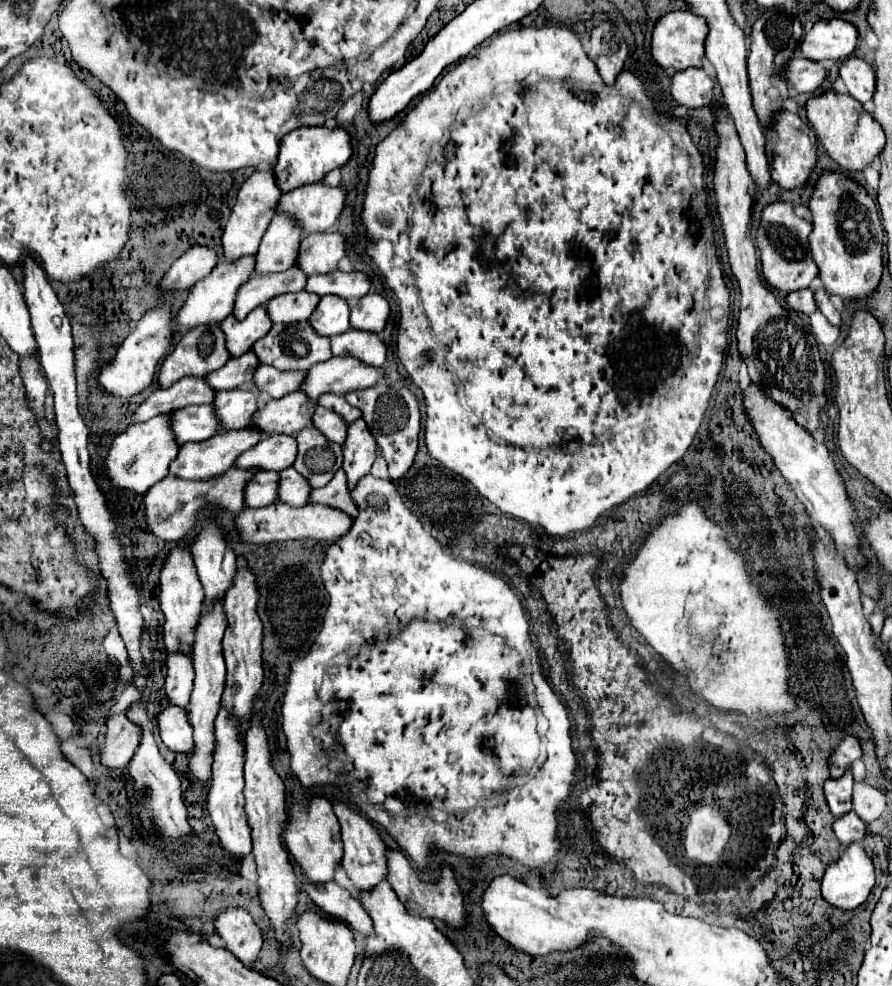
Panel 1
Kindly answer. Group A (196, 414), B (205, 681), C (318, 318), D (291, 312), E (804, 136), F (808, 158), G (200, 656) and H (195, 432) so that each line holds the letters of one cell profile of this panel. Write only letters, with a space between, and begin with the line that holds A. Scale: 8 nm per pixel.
A H
B G
C
D
E F

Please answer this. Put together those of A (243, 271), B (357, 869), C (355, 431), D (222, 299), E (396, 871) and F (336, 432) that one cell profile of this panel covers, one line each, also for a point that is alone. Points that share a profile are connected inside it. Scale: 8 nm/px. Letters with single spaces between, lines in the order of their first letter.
A D
B
C
E
F

